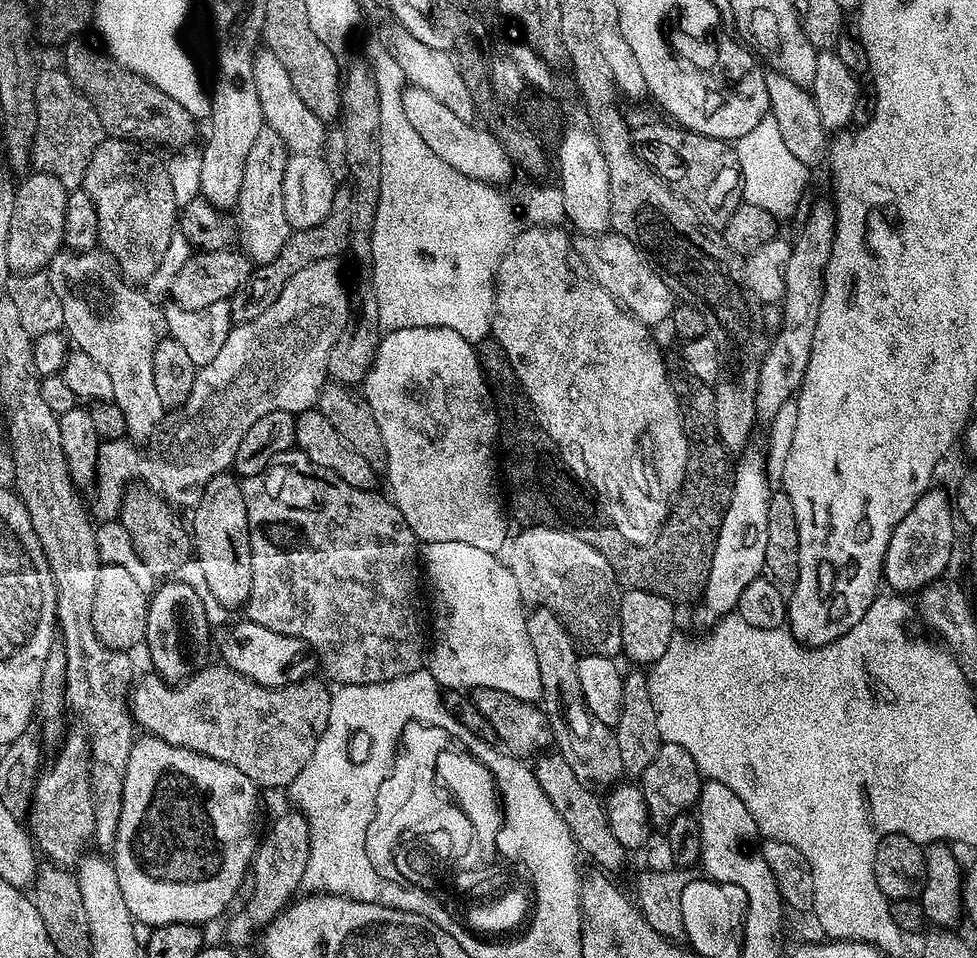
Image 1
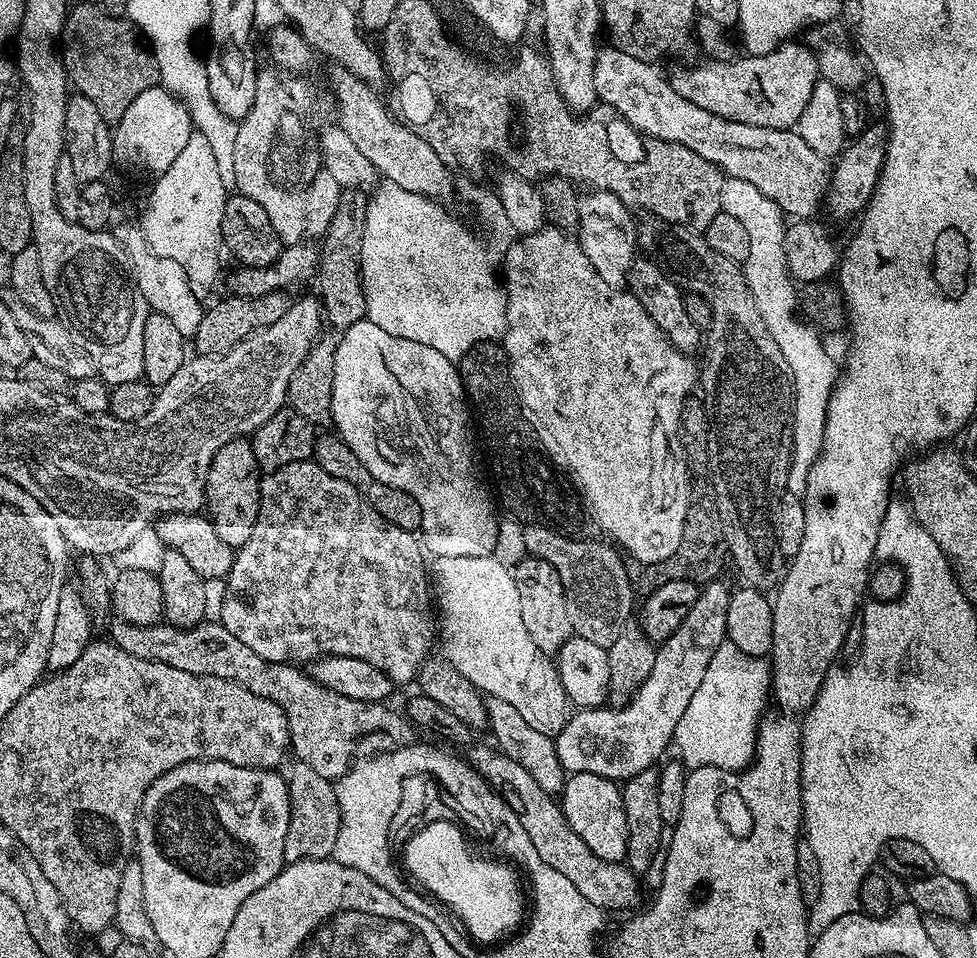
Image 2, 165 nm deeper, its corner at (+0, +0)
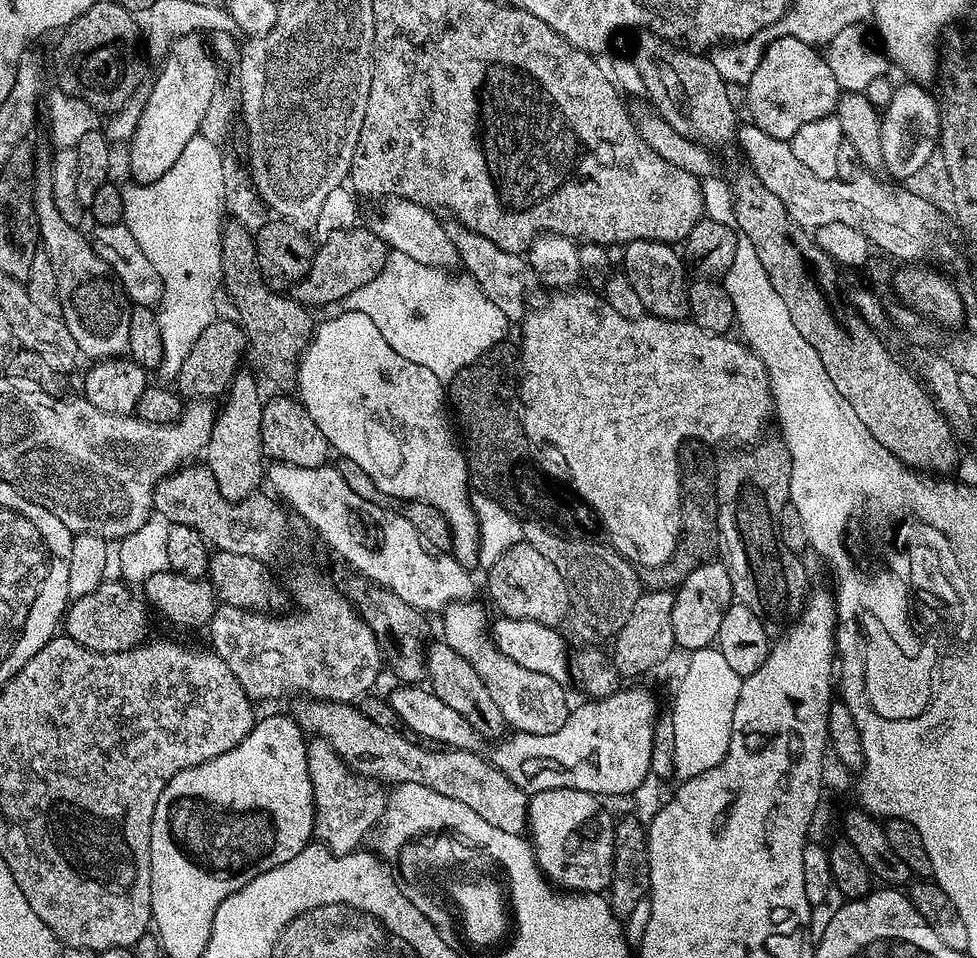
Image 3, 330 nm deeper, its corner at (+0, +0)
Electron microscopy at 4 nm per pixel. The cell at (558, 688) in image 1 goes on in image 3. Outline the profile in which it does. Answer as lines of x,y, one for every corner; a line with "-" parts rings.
523,542
515,544
510,550
506,550
506,554
502,554
502,558
498,558
498,562
494,562
492,568
487,569
486,576
488,576
488,592
492,595
492,600
496,603
497,610
500,611
497,613
501,617
509,620
542,622
546,626
556,628
567,618
568,612
570,613
572,599
568,596
568,587
558,566
554,566
554,562
550,562
550,558
538,554
538,550
534,550
534,546

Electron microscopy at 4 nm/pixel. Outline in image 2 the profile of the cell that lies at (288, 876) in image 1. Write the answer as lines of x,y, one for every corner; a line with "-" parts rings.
296,762
288,772
288,808
286,838
284,839
285,861
326,860
334,850
340,829
340,807
333,781
322,778
310,766

